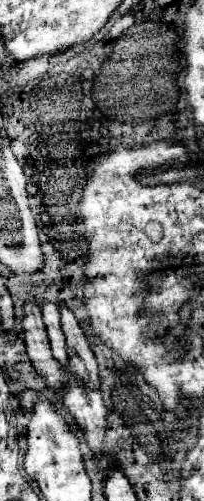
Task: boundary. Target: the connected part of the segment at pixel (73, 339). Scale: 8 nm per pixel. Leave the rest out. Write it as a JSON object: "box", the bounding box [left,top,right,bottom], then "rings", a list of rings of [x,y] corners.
{"box":[59,304,99,388],"rings":[[[59,304],[59,312],[61,312],[61,328],[63,328],[63,334],[67,340],[69,366],[73,370],[73,374],[77,374],[77,378],[85,378],[85,382],[89,382],[89,386],[99,388],[97,360],[89,348],[89,342],[81,330],[77,318],[65,304]]]}

